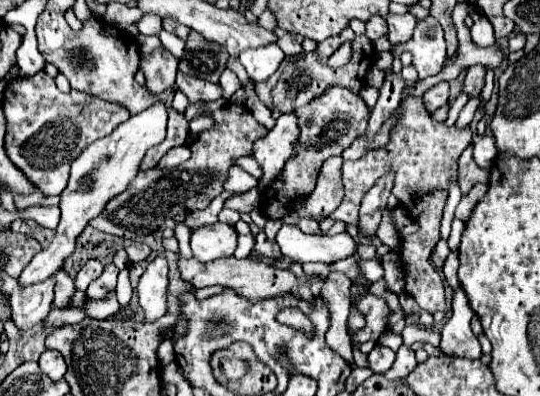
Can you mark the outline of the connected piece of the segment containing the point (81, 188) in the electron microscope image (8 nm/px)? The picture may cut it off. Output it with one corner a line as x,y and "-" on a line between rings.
156,102
154,106
146,108
144,112
138,112
130,120
122,122
112,134
90,144
72,162
70,182
68,182
66,190
60,194
60,204
58,204
62,210
62,218
56,228
58,234
52,240
52,244
48,248
44,248
42,252
38,252
32,258
32,262
22,270
22,274
18,278
20,286
30,286
34,282
42,282
42,280
50,278
62,266
64,258
74,252
76,236
86,228
86,224
92,218
102,214
106,202
110,202
110,198
114,198
114,194
122,194
122,190
126,190
126,186
140,172
140,162
142,162
146,150
158,146
158,142
162,142
162,138
166,138
166,130
168,130
166,104

